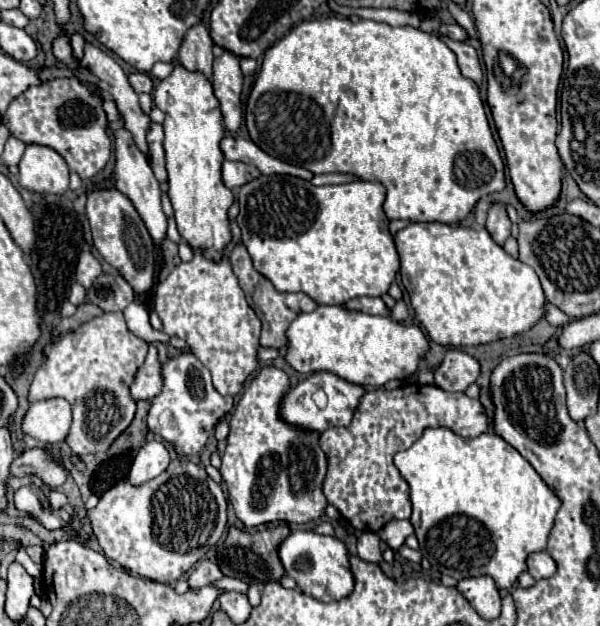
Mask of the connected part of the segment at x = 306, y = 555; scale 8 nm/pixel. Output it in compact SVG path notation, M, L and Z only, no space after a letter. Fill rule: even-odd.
M295 530L287 536L287 540L279 546L281 562L297 586L311 598L321 602L333 602L347 598L353 592L355 578L351 572L349 550L343 540L335 536L319 536L311 530Z

